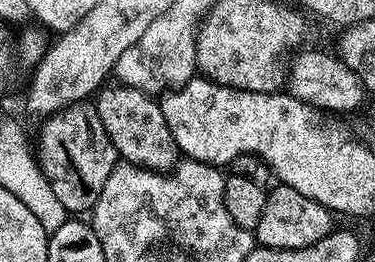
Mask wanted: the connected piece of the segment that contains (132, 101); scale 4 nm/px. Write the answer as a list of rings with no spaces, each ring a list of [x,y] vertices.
[[[107,83],[99,90],[93,104],[97,115],[101,115],[101,124],[104,125],[109,139],[113,139],[113,147],[126,164],[140,165],[143,169],[152,169],[154,173],[168,172],[179,164],[181,154],[173,139],[173,131],[169,131],[169,123],[165,123],[165,115],[161,115],[159,102],[152,94],[141,91],[137,87]]]

